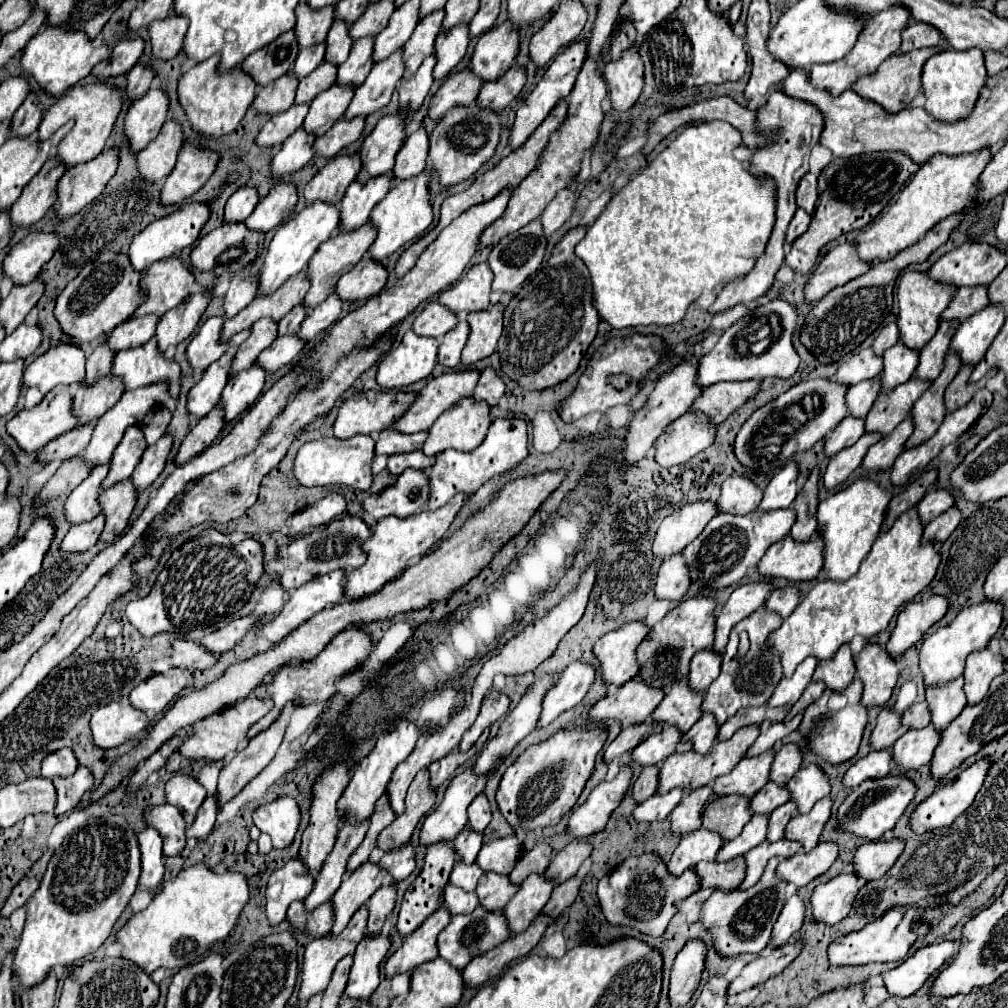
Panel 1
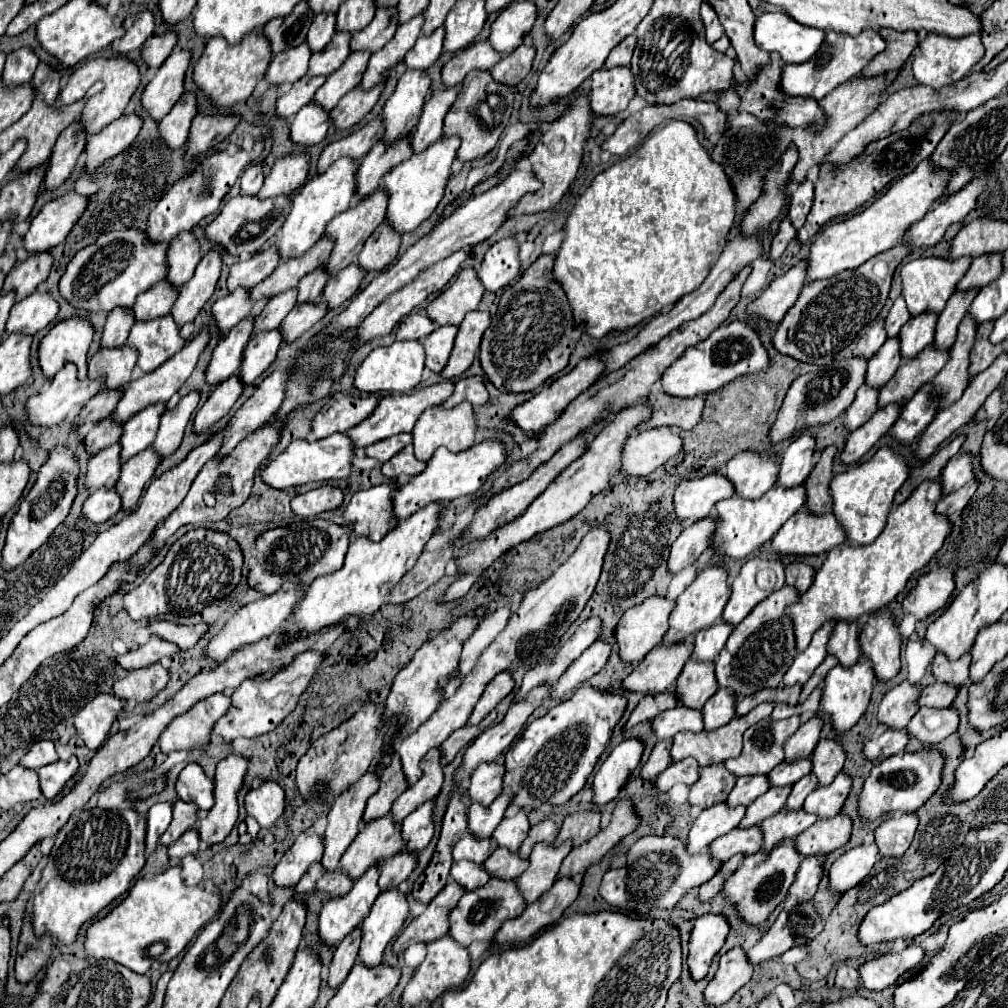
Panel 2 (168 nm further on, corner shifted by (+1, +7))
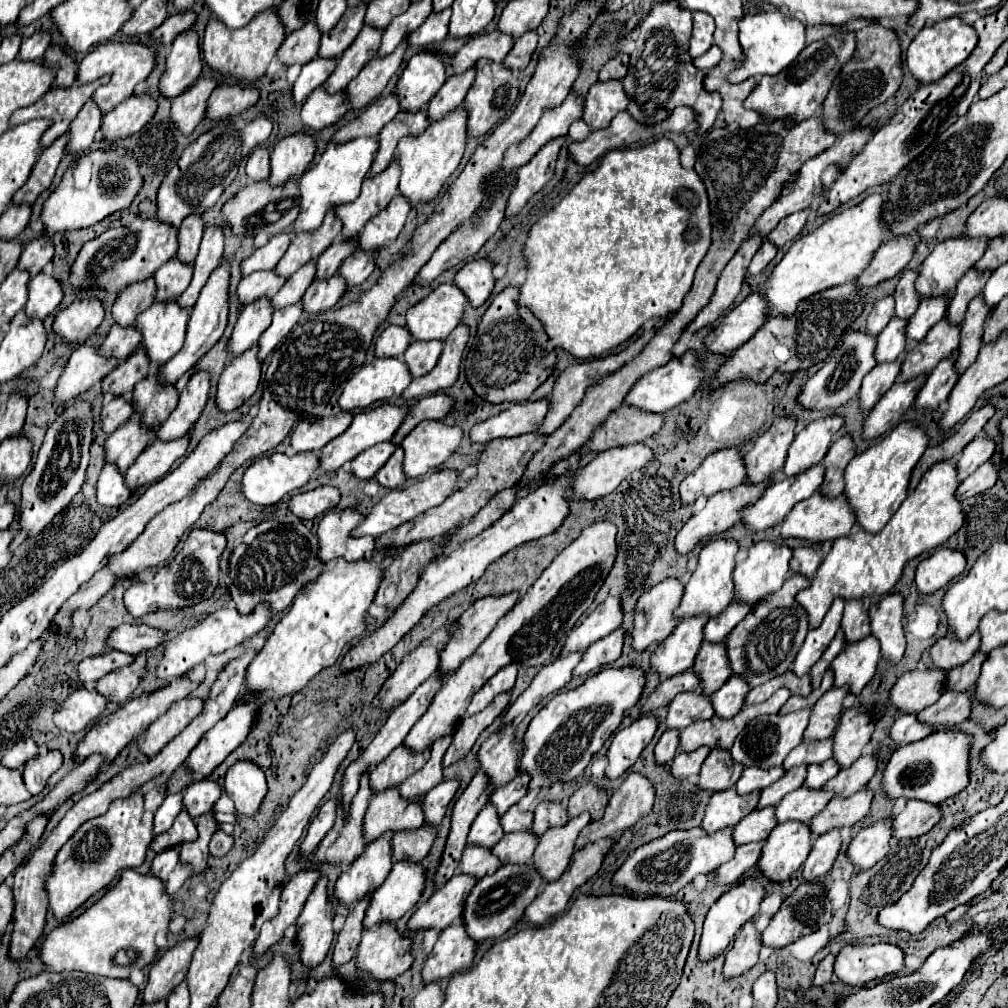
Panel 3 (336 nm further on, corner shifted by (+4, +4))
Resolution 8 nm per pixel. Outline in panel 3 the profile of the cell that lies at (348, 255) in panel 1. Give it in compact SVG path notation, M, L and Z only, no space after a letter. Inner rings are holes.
M396 160L378 176L366 178L362 184L362 194L352 204L336 208L336 216L342 220L342 240L356 240L364 224L382 212L388 202L398 194L396 184L400 178L400 168Z

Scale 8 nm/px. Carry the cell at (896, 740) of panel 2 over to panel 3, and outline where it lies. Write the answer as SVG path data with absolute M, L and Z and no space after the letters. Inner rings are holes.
M902 714L896 718L896 722L890 728L890 738L896 744L910 744L910 742L918 742L924 736L928 736L932 732L932 726L928 724L920 724L916 720L914 714Z

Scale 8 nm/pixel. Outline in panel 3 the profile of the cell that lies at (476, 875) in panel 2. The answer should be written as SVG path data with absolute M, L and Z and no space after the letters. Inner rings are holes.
M468 846L460 860L462 874L474 876L476 880L490 876L500 866L502 866L502 862L496 856L492 856L492 852L488 848L482 848L482 846Z

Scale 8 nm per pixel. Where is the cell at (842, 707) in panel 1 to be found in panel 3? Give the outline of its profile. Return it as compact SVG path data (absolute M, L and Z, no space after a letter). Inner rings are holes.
M866 636L856 644L846 644L830 666L834 672L834 686L848 686L850 692L858 696L872 680L878 660L880 646L876 644L876 638Z

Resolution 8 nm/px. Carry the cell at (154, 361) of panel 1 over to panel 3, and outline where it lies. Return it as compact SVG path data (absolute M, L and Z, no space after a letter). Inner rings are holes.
M168 300L162 304L154 302L136 318L134 328L142 334L142 346L150 364L166 364L184 346L188 316L190 312L180 308L176 300Z

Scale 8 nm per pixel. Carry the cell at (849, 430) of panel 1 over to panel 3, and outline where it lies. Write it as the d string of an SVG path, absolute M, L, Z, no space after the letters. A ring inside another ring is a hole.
M900 360L894 364L878 364L864 376L858 394L862 414L868 414L874 408L874 404L880 400L880 396L884 396L884 392L892 388L898 372L900 372Z

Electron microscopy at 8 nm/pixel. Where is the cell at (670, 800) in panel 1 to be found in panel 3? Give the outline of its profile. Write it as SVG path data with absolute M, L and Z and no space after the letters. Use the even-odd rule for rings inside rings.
M698 748L694 752L680 752L674 758L672 766L670 766L672 776L676 776L676 778L692 778L692 776L696 776L700 772L700 766L706 760L708 752L710 752L708 748Z

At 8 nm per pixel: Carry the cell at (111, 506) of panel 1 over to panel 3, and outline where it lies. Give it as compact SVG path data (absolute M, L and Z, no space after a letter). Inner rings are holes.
M188 434L174 442L156 440L154 446L148 446L124 474L124 484L128 486L128 490L134 492L144 484L152 484L164 478L170 466L184 456L186 446L188 446Z

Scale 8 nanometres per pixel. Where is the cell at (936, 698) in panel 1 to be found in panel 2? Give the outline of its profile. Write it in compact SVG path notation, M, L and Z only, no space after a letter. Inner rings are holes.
M967 651L957 661L949 661L943 653L937 653L933 659L933 675L937 681L953 683L953 685L965 685L969 683L969 665L971 665L971 653Z

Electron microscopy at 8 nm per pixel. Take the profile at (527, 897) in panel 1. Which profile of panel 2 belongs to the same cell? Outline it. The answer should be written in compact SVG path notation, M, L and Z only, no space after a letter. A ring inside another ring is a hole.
M563 841L563 845L555 847L553 843L537 843L531 851L531 865L529 869L519 877L517 885L523 893L523 899L527 903L533 903L535 899L539 899L545 891L549 891L557 879L559 867L563 863L563 859L569 855L571 851L571 841Z

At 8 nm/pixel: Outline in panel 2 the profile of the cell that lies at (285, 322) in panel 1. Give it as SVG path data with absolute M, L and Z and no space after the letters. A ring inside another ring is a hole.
M325 265L317 267L315 271L307 273L303 277L303 281L299 281L299 295L297 295L297 303L305 303L305 301L311 301L311 299L317 299L323 289L325 289L325 283L329 279L329 273L325 269Z

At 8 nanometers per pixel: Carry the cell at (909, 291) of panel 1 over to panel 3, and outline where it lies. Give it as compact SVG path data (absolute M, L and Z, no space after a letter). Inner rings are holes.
M966 236L962 238L952 238L944 240L934 246L930 256L922 262L918 270L918 280L916 280L916 292L920 298L936 298L936 296L950 296L958 284L958 280L968 272L984 254L988 242L986 240L970 240Z

